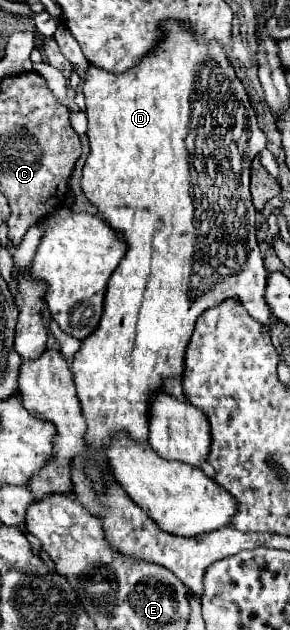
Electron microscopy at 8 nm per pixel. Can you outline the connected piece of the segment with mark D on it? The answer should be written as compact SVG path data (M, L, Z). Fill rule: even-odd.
M166 19L160 25L160 39L150 55L144 55L136 67L122 75L90 65L84 73L84 97L88 117L90 155L82 171L82 193L100 211L106 223L120 231L128 241L128 251L110 277L104 315L98 329L82 341L72 361L74 383L82 403L82 415L88 423L90 457L104 467L108 493L96 495L82 467L84 457L74 459L74 499L92 515L102 519L106 539L116 551L150 559L170 569L188 589L202 595L202 575L206 567L242 549L256 549L258 535L240 533L224 527L198 537L176 537L162 531L150 517L120 489L108 471L104 447L112 431L126 429L134 439L148 437L148 401L162 387L162 381L184 371L184 351L192 335L194 323L208 307L224 299L236 299L250 311L270 335L270 309L264 301L268 271L264 267L256 241L256 209L250 197L250 163L266 147L266 135L256 123L256 113L248 101L242 81L236 77L226 51L216 41L204 41L192 35L188 21Z

